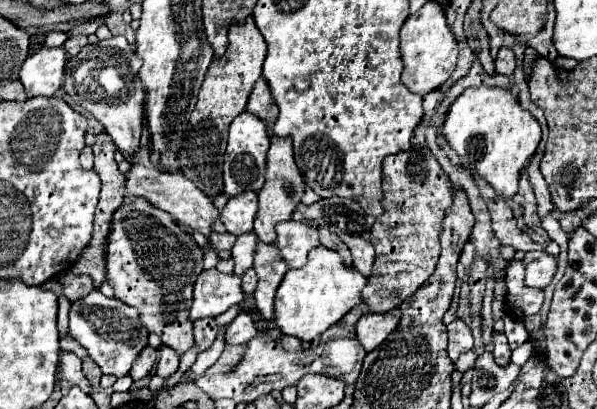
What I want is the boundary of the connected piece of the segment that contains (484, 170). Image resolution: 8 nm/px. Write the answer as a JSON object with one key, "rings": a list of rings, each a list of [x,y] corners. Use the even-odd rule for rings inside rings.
{"rings":[[[478,86],[466,88],[466,92],[462,92],[450,106],[444,120],[444,138],[458,152],[460,164],[466,170],[476,172],[490,182],[498,196],[512,198],[518,190],[520,170],[536,152],[542,130],[538,120],[530,114],[530,110],[520,106],[518,98],[510,90]]]}

